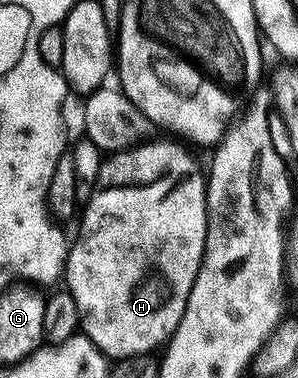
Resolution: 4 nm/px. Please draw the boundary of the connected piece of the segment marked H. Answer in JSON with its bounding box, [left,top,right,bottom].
[64,139,207,359]

